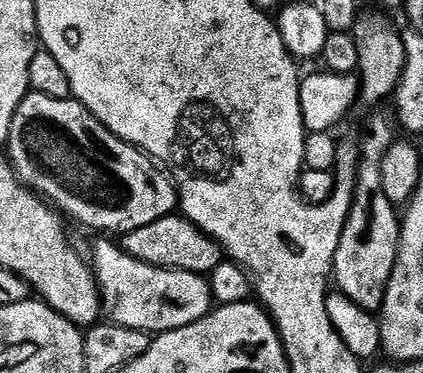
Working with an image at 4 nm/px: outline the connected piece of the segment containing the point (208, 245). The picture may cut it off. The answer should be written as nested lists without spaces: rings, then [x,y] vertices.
[[[176,213],[123,234],[122,248],[125,253],[142,263],[201,275],[211,274],[222,260],[222,250],[217,242],[201,232],[192,221]]]

